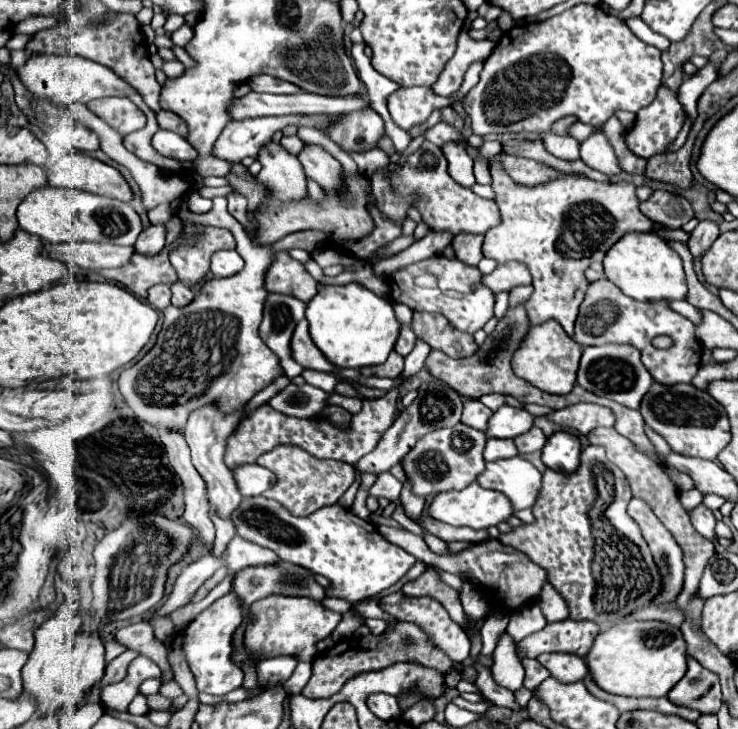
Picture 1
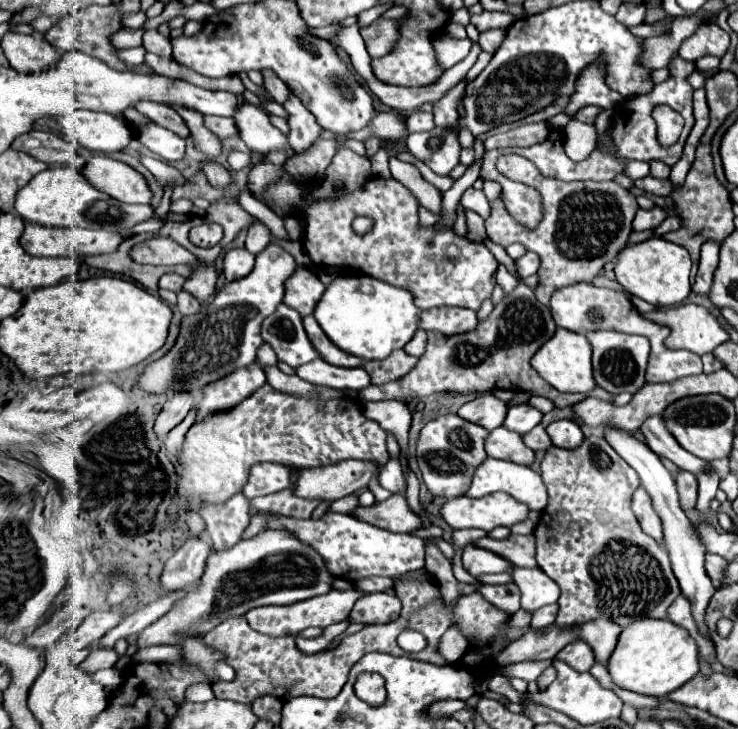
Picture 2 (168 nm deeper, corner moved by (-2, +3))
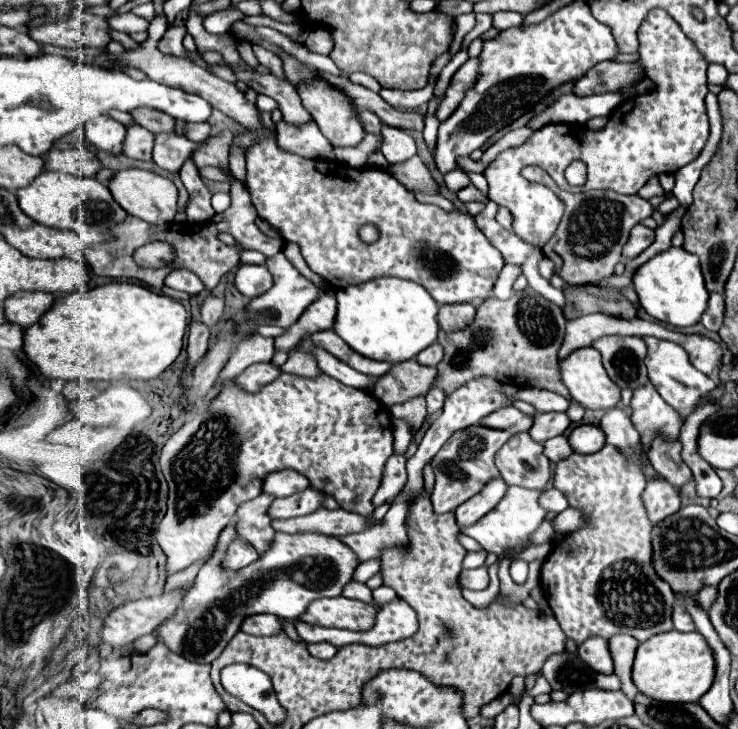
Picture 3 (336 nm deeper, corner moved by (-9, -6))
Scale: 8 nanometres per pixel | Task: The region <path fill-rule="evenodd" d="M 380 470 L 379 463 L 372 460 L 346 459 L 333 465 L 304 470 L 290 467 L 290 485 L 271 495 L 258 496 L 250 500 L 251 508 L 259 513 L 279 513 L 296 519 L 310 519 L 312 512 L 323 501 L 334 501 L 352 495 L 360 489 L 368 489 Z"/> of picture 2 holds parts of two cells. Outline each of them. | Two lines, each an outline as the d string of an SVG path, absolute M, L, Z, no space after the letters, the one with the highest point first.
M361 459L299 470L295 494L300 498L333 502L360 489L368 489L379 470L379 463Z
M290 467L290 485L271 495L258 496L250 500L251 508L259 513L279 513L296 519L310 519L312 512L323 502L321 499L305 499L295 494L298 468Z

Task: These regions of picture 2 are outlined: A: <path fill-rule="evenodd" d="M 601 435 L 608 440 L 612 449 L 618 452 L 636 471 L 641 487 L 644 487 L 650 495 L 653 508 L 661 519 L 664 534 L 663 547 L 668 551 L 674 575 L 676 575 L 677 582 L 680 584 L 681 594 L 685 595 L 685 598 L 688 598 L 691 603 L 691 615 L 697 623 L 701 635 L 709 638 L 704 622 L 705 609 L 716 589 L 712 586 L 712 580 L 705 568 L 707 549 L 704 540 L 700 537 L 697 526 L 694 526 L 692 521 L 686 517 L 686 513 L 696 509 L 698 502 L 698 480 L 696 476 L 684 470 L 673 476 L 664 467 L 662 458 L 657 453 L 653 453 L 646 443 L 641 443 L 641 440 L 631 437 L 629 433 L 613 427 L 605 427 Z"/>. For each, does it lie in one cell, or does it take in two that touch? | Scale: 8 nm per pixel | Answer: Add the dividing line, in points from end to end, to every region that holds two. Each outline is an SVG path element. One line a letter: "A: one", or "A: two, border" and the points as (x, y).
A: two, border (674, 476), (673, 481), (676, 486), (678, 502), (685, 513)

